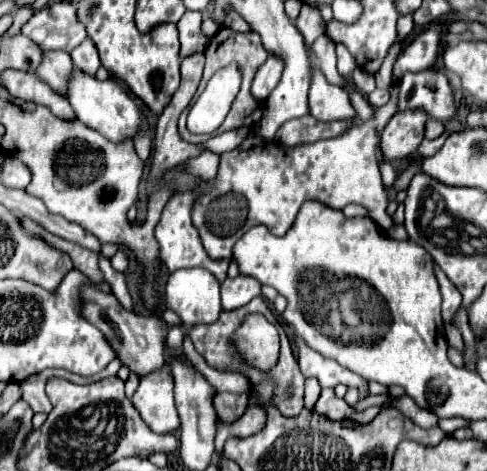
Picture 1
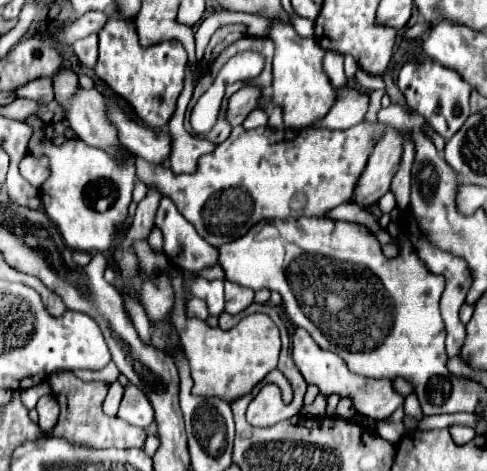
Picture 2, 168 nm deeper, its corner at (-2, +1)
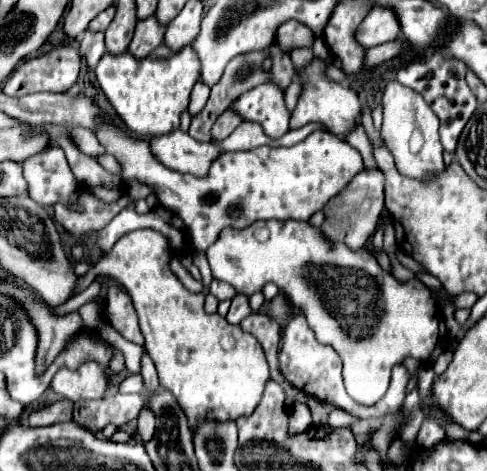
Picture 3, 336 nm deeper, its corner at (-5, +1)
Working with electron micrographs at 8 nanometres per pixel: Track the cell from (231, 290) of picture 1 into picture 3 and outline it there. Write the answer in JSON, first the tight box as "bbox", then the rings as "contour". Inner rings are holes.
{"bbox":[226,293,252,325],"contour":[[[236,293],[236,295],[232,297],[232,305],[230,305],[230,311],[228,311],[226,319],[228,319],[230,323],[238,325],[238,323],[240,323],[244,317],[248,317],[250,313],[252,313],[252,309],[250,309],[248,297],[246,297],[244,293]]]}

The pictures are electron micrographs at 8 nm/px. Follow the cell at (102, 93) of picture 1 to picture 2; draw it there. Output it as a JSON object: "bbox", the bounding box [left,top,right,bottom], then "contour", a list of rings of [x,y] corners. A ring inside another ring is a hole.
{"bbox":[107,99,171,165],"contour":[[[107,99],[107,113],[109,119],[119,129],[121,143],[137,157],[163,165],[169,159],[171,153],[171,137],[167,129],[151,129],[139,123],[137,119],[131,119],[117,103]]]}

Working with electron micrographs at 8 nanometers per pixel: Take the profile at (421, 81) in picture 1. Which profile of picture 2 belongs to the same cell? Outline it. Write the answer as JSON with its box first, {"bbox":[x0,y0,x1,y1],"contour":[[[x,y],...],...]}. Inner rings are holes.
{"bbox":[397,59,471,141],"contour":[[[427,59],[421,63],[405,63],[397,75],[397,87],[405,95],[407,105],[421,113],[445,141],[449,141],[469,117],[471,87],[461,79],[461,75],[455,69],[445,69],[437,61]]]}

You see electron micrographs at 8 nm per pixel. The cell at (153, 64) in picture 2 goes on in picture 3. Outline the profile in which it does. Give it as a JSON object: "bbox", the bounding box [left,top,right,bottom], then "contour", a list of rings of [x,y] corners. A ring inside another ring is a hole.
{"bbox":[96,45,200,137],"contour":[[[186,45],[168,57],[148,55],[144,59],[136,59],[128,49],[118,55],[106,51],[96,67],[98,83],[108,101],[126,127],[140,137],[156,137],[180,127],[180,113],[188,107],[198,73],[200,61],[192,45]]]}

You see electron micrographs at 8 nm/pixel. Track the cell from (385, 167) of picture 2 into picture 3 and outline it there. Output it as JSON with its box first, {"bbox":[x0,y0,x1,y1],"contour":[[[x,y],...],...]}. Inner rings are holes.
{"bbox":[324,169,384,249],"contour":[[[362,169],[328,205],[324,207],[324,235],[334,241],[348,243],[350,249],[360,249],[366,245],[370,235],[376,231],[380,213],[384,211],[384,173],[382,169]]]}

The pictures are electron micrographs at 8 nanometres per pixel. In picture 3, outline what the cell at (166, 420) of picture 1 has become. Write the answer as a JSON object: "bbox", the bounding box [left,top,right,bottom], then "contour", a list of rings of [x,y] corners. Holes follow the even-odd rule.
{"bbox":[74,387,142,433],"contour":[[[110,387],[102,399],[76,403],[74,421],[92,433],[98,433],[98,429],[104,429],[108,423],[120,427],[138,419],[142,407],[142,395],[122,395]]]}

